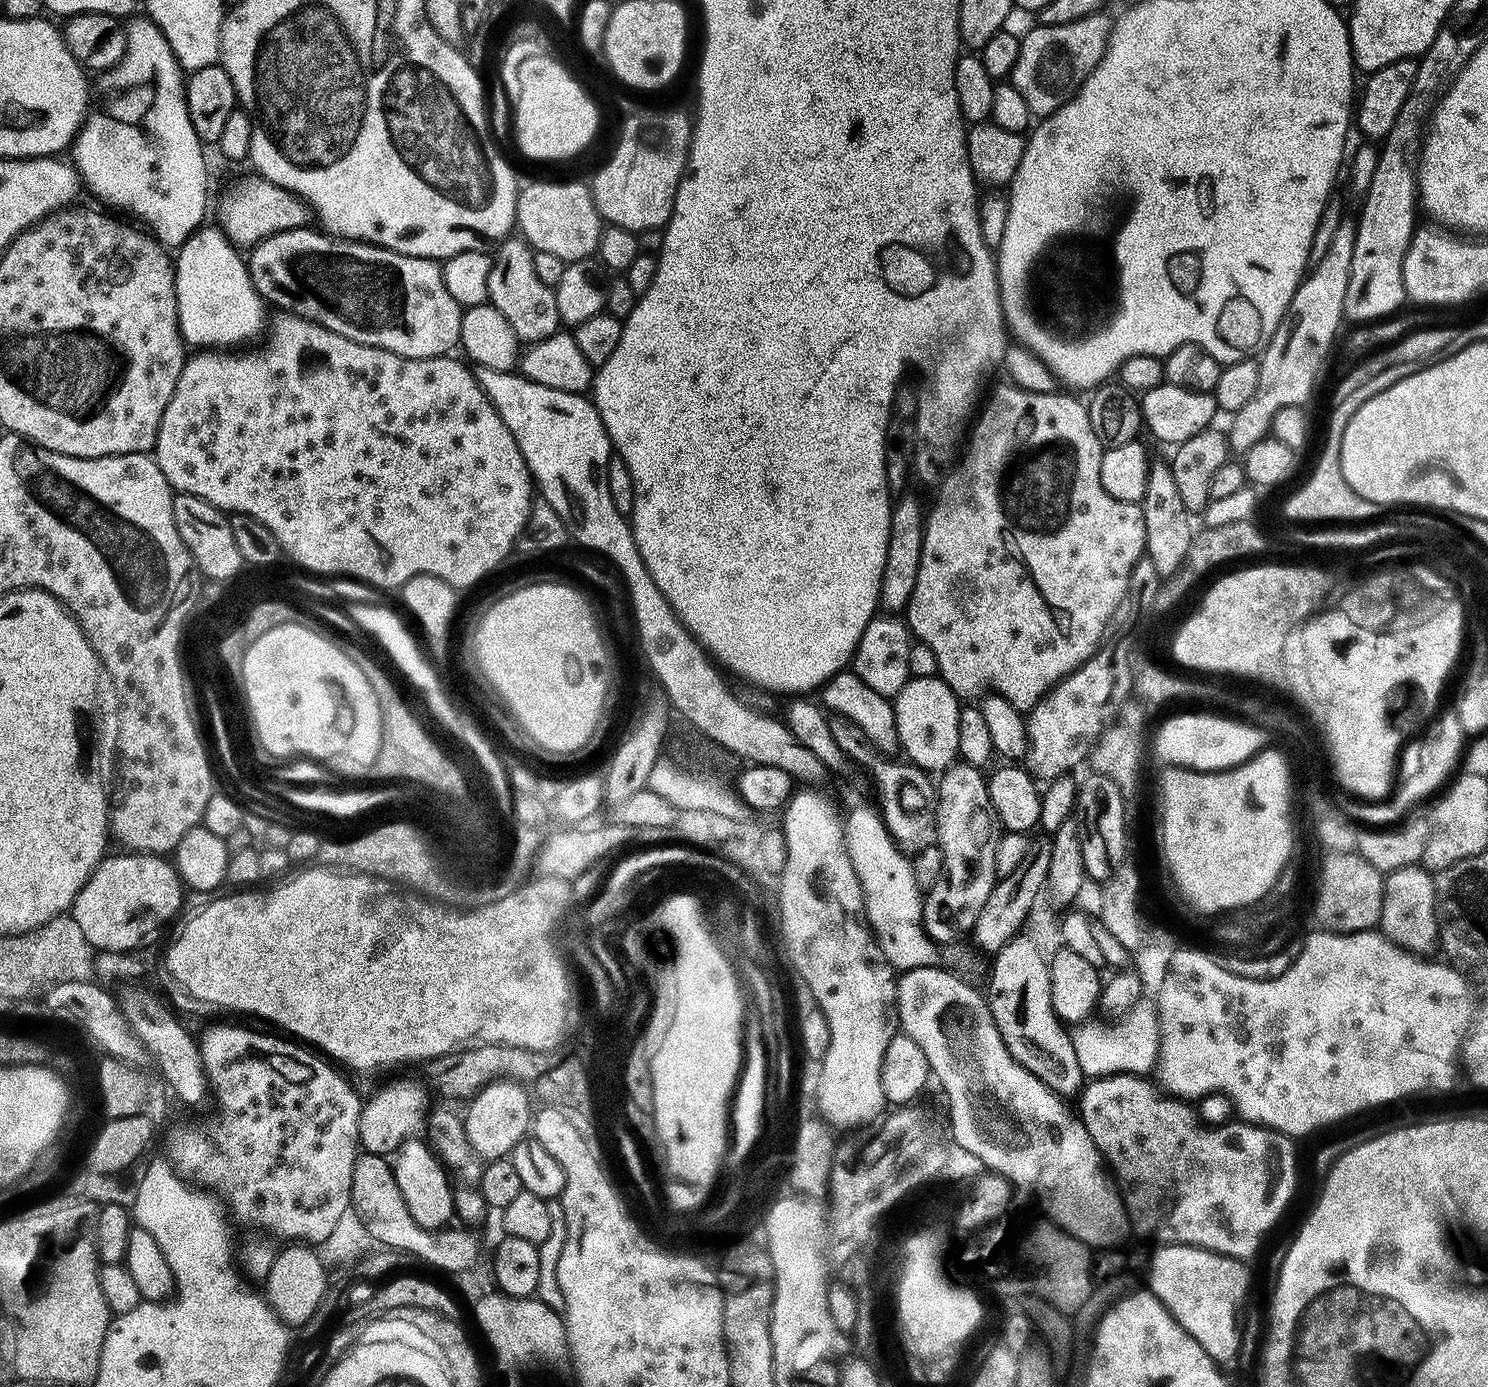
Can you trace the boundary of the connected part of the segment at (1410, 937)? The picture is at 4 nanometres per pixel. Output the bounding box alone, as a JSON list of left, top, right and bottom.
[1379,864,1441,957]

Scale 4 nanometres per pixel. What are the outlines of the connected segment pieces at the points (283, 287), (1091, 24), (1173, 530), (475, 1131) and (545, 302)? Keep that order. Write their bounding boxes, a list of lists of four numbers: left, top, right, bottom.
[[246,226,462,358],[1010,11,1113,118],[1141,461,1194,578],[464,1078,532,1162],[488,238,562,344]]

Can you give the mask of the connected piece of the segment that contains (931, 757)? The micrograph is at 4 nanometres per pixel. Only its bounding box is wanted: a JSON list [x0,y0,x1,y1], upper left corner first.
[892,675,962,774]

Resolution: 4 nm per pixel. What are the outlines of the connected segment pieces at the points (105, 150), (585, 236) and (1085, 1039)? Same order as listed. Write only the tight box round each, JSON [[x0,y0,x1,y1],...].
[[70,19,206,250],[516,183,602,262],[1071,998,1160,1077]]

